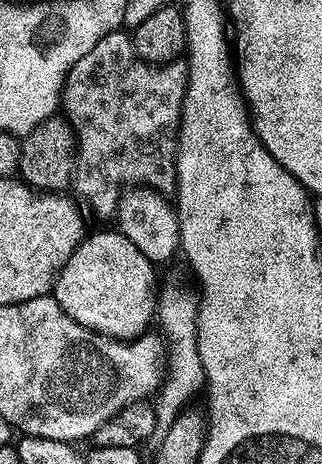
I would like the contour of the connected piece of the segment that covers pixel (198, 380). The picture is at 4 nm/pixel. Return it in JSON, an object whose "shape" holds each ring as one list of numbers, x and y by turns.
{"shape":[[173,275,170,279,162,278,157,292,156,326,161,326,165,334,163,347,167,358,163,363,163,378,155,392,155,412,157,426,166,429,172,425,179,415,186,410,185,407,193,399,196,391,200,392,205,386,205,374,199,361,197,349,197,304,199,291,191,282,190,276]]}

